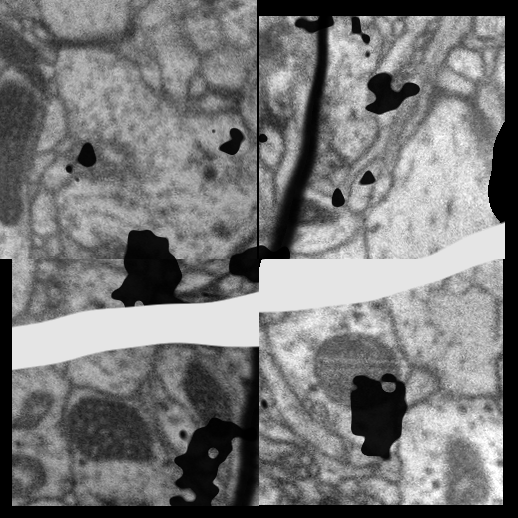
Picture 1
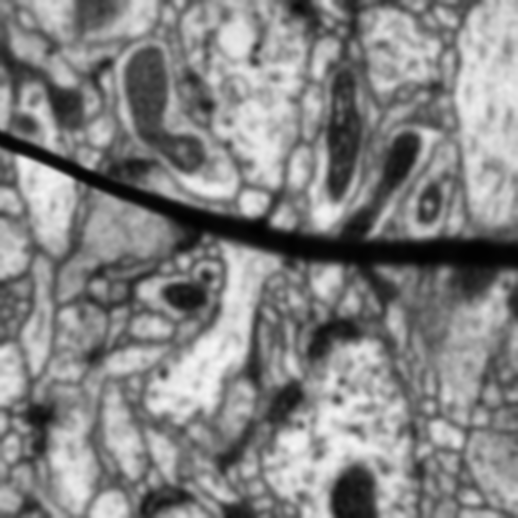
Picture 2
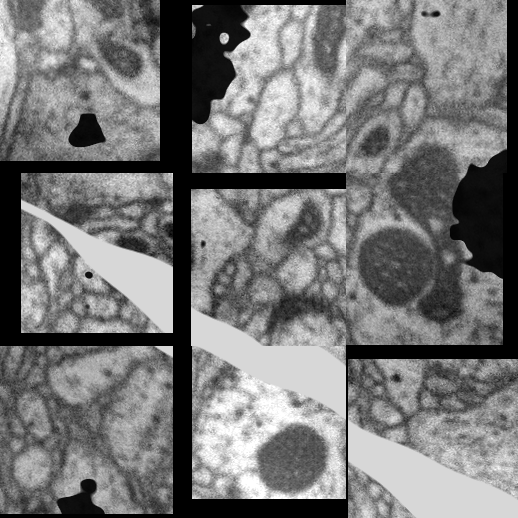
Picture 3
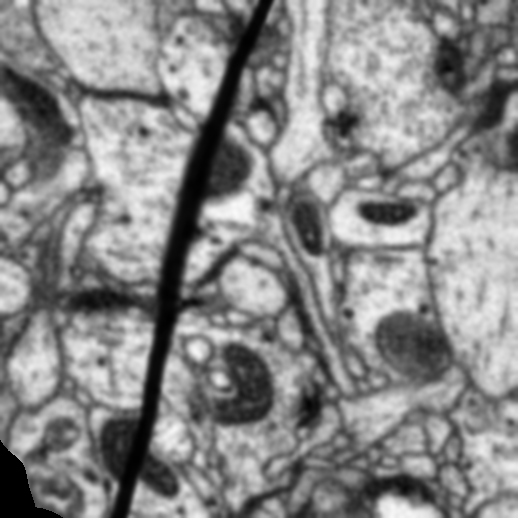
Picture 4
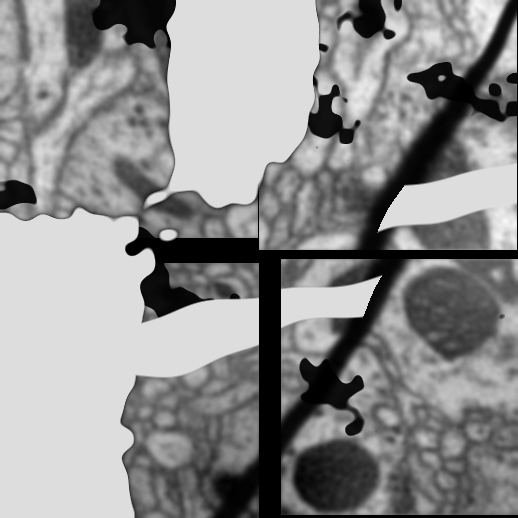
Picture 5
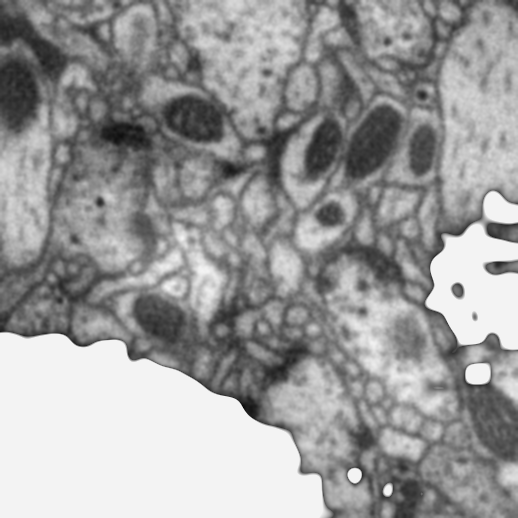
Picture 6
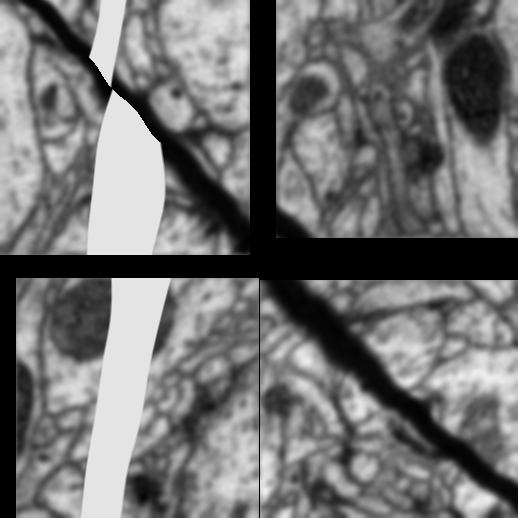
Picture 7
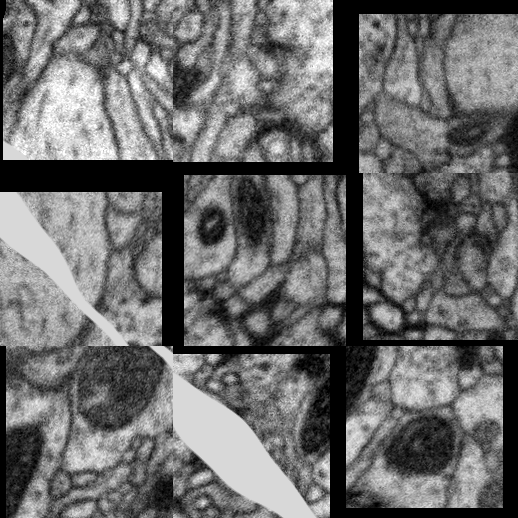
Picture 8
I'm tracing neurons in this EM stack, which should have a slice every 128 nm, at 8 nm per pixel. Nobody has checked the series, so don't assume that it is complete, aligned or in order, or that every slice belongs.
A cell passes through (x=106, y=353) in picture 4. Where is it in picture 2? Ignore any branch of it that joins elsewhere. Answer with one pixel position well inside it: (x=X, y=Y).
(x=141, y=326)

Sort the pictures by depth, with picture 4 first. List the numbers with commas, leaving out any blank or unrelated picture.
4, 1, 8, 7, 6, 2, 3, 5

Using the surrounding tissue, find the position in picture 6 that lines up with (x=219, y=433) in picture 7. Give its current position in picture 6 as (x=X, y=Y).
(x=325, y=447)

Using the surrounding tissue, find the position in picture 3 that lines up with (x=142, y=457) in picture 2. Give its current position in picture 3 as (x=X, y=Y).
(x=61, y=432)

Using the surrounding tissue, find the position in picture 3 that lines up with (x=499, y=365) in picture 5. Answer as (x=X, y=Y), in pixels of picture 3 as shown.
(x=435, y=321)

